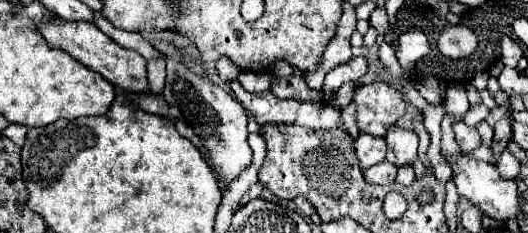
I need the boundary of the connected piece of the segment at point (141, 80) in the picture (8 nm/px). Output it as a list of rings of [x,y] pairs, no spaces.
[[[51,18],[49,22],[39,24],[39,31],[53,48],[61,48],[61,50],[69,52],[83,66],[99,72],[115,88],[125,90],[125,92],[147,92],[149,84],[147,84],[147,62],[145,62],[145,58],[135,50],[127,50],[127,48],[115,44],[93,22],[85,22],[85,20],[69,22],[63,18]]]

